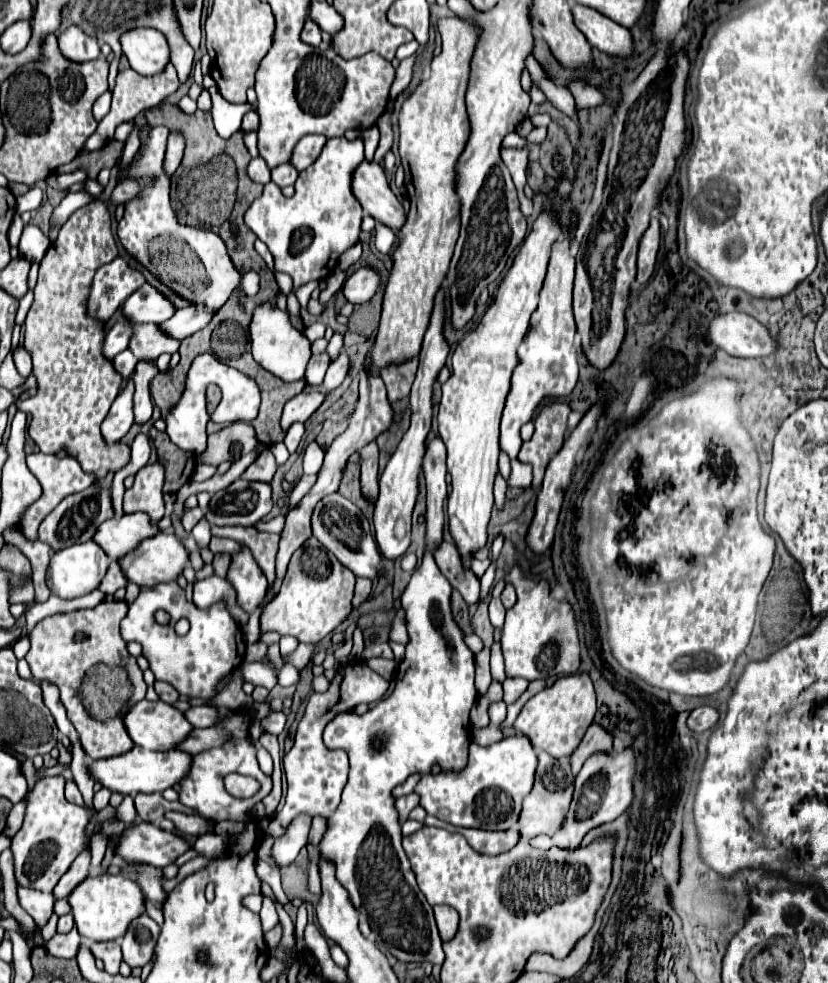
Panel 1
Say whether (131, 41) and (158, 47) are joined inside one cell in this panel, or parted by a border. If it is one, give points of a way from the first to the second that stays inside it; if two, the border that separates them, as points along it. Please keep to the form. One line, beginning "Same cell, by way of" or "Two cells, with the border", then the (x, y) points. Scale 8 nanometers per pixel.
Same cell, by way of (145, 44)

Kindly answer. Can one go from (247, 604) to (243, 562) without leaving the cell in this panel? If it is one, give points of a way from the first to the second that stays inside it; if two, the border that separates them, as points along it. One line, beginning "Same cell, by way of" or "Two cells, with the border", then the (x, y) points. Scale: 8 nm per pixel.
Same cell, by way of (255, 577)

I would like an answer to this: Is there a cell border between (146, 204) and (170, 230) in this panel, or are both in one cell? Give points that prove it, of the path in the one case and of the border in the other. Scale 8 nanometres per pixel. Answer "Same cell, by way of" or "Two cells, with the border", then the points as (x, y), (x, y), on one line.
Same cell, by way of (154, 219)

